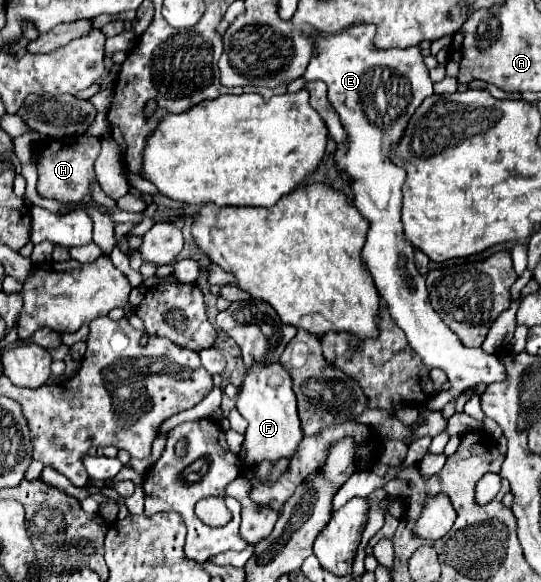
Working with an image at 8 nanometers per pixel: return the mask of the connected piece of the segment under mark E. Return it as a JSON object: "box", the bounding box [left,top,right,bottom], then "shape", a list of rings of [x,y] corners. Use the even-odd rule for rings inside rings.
{"box":[287,25,506,409],"shape":[[[354,25],[346,31],[330,35],[330,37],[314,37],[316,57],[312,57],[304,76],[287,85],[287,92],[298,92],[304,89],[304,85],[310,83],[310,81],[324,81],[328,85],[328,99],[334,105],[334,109],[338,111],[340,121],[348,131],[348,143],[338,145],[338,151],[336,151],[338,171],[354,177],[354,181],[350,183],[354,203],[356,203],[358,211],[370,221],[370,231],[368,231],[366,245],[362,249],[362,259],[364,259],[364,263],[366,263],[366,267],[368,267],[368,271],[374,279],[374,285],[376,285],[380,297],[386,299],[392,319],[406,333],[408,343],[412,345],[412,349],[422,357],[422,361],[430,369],[440,367],[442,371],[446,371],[448,381],[450,381],[450,391],[436,395],[434,401],[432,401],[432,409],[442,409],[448,401],[460,397],[468,387],[472,387],[476,383],[504,381],[506,379],[506,367],[504,367],[504,363],[498,355],[488,355],[480,347],[464,347],[460,343],[460,339],[438,317],[438,313],[432,309],[432,305],[428,301],[428,291],[426,291],[424,277],[418,273],[418,269],[414,265],[414,247],[410,247],[406,243],[404,231],[402,231],[402,219],[400,219],[402,193],[400,193],[400,189],[402,189],[402,183],[406,179],[406,171],[402,167],[394,165],[390,161],[390,155],[392,155],[394,143],[398,143],[398,139],[402,137],[402,131],[404,131],[410,115],[434,91],[432,91],[432,81],[428,77],[428,69],[424,65],[424,57],[420,53],[420,49],[410,47],[410,49],[374,51],[374,47],[372,47],[374,31],[376,31],[374,25]],[[378,69],[380,69],[380,87],[378,87],[380,93],[378,93],[378,99],[372,99],[372,95],[374,95],[372,85],[374,85],[374,77],[376,77]]]}

